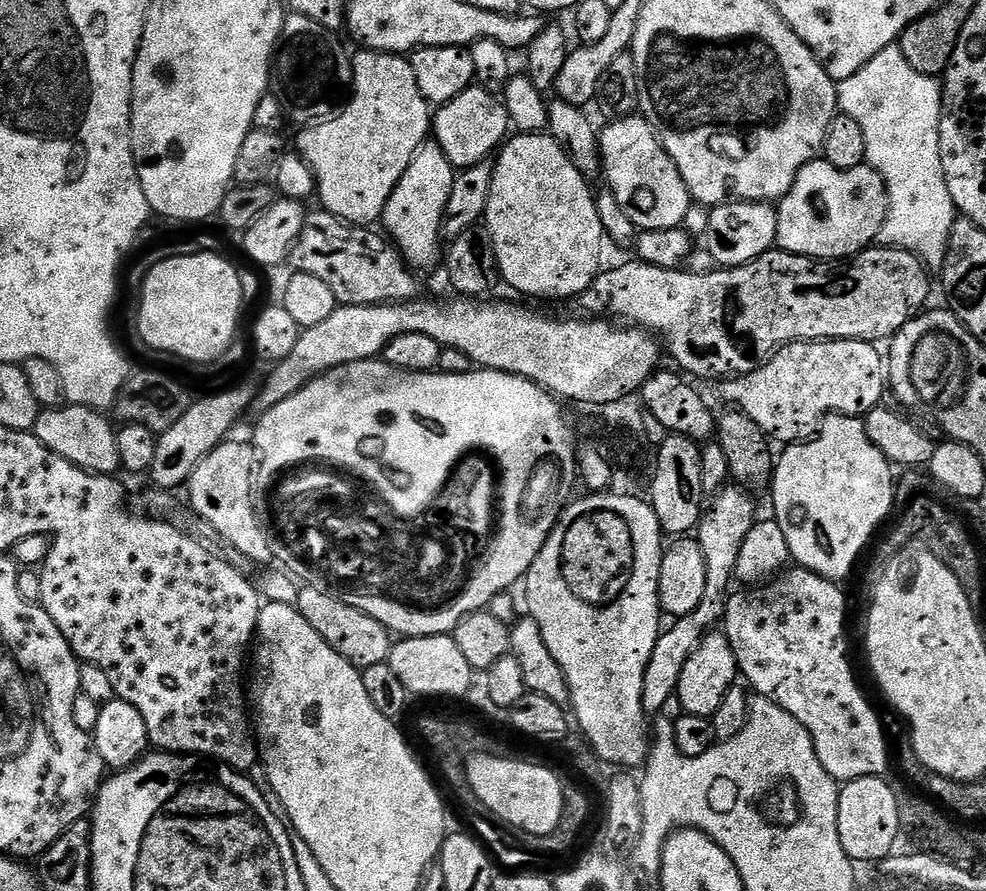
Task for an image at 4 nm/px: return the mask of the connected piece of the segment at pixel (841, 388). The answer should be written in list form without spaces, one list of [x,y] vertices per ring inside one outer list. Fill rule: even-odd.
[[[797,340],[788,344],[784,348],[778,349],[771,358],[766,361],[758,370],[754,370],[745,376],[733,376],[721,383],[720,396],[725,401],[725,405],[741,408],[746,414],[750,414],[750,418],[754,418],[754,423],[758,425],[758,430],[762,430],[768,435],[769,441],[775,442],[780,446],[789,444],[799,444],[812,439],[820,430],[820,425],[828,419],[829,416],[835,414],[837,416],[859,416],[861,418],[868,415],[874,409],[881,407],[883,392],[886,389],[886,360],[875,343],[866,340]]]

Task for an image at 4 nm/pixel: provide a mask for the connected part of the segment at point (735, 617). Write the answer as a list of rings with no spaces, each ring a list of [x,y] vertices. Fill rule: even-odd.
[[[799,566],[789,567],[787,570],[781,571],[775,578],[767,581],[763,586],[752,586],[747,590],[740,590],[744,592],[733,591],[729,595],[728,605],[724,608],[722,634],[728,639],[730,646],[734,650],[739,675],[743,679],[744,676],[748,679],[749,685],[747,684],[747,687],[756,696],[765,696],[767,700],[782,706],[782,710],[786,710],[791,716],[798,718],[798,722],[802,722],[802,726],[806,726],[806,730],[814,742],[818,762],[822,762],[822,766],[832,776],[833,780],[847,782],[858,778],[866,778],[867,776],[883,777],[885,775],[884,771],[888,768],[888,744],[884,741],[884,728],[880,725],[875,710],[868,705],[863,690],[856,685],[856,676],[852,673],[851,662],[848,661],[848,644],[844,641],[844,592],[840,588],[843,587],[835,580],[827,580]]]

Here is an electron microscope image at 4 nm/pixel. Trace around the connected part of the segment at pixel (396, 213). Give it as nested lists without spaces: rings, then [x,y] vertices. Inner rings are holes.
[[[429,138],[416,151],[416,157],[410,162],[406,174],[402,174],[398,186],[394,186],[394,194],[390,194],[386,202],[382,217],[385,228],[383,231],[413,269],[432,268],[435,264],[437,267],[441,259],[442,229],[448,211],[450,190],[454,190],[457,175],[457,169],[446,158],[442,146],[435,139]]]

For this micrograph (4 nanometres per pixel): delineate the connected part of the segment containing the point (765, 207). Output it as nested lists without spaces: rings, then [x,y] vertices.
[[[732,200],[717,204],[709,214],[709,226],[702,235],[702,246],[710,254],[713,265],[737,268],[773,251],[778,230],[777,209],[763,200]]]

